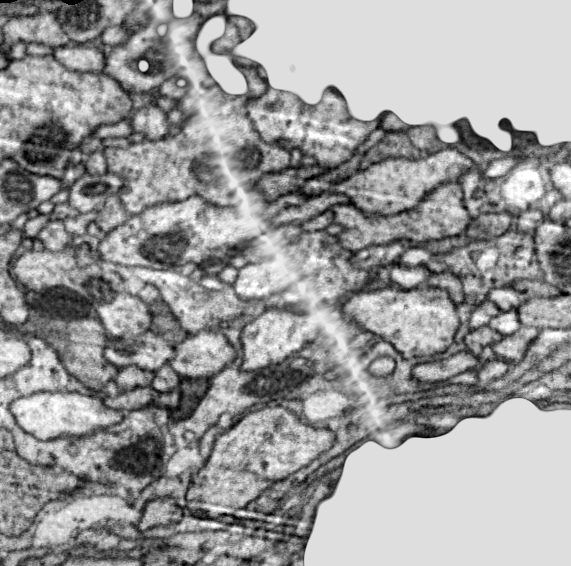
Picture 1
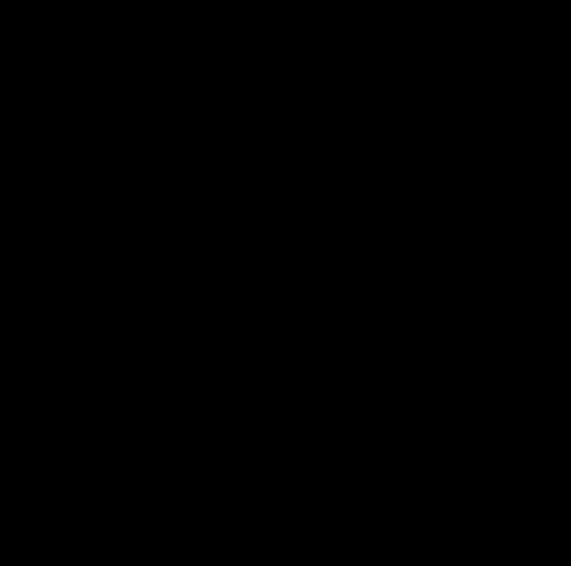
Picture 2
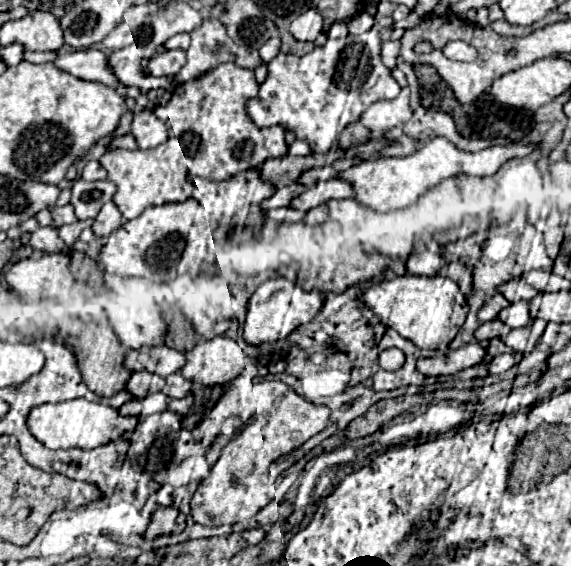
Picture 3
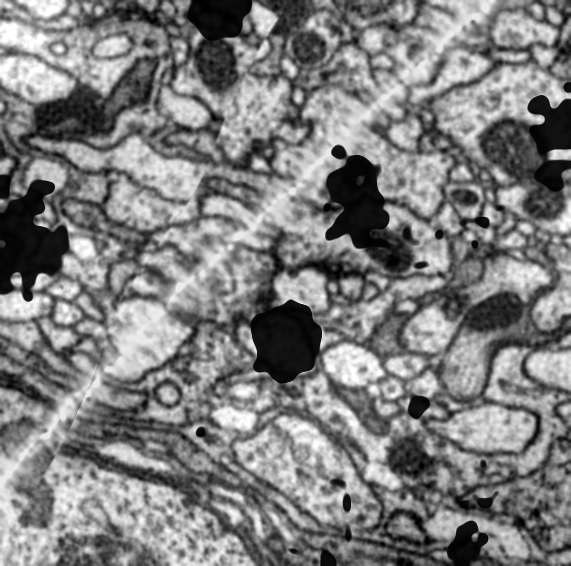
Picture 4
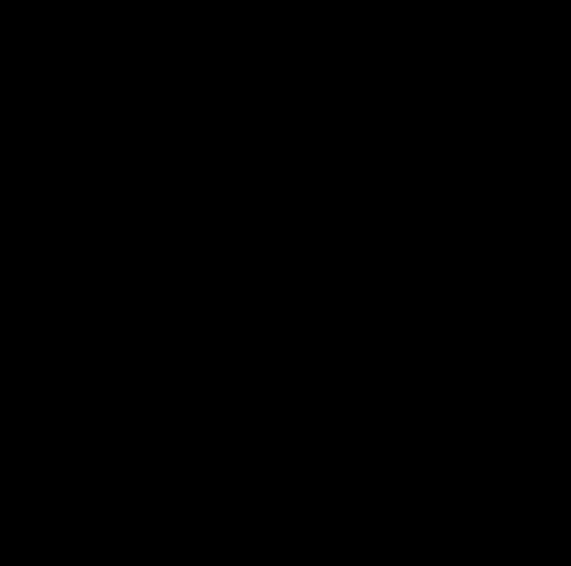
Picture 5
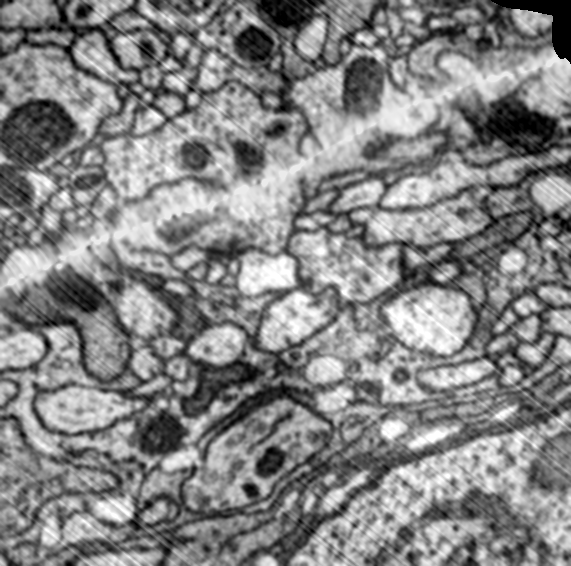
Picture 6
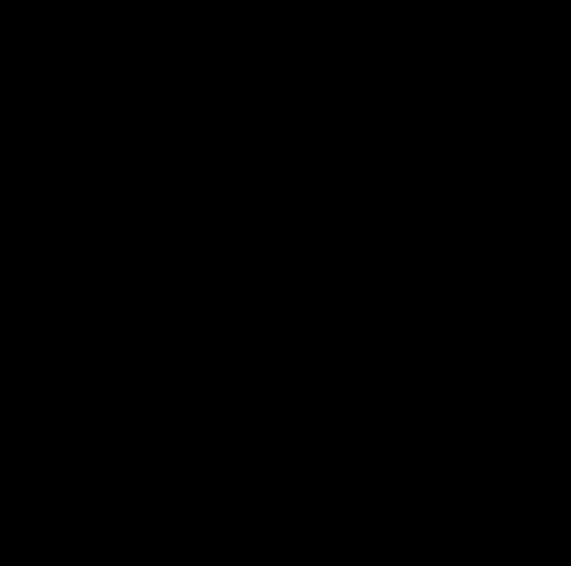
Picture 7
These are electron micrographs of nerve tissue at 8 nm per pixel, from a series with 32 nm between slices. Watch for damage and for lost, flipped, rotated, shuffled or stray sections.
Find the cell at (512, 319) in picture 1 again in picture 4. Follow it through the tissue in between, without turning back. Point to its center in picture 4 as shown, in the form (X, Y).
(64, 314)

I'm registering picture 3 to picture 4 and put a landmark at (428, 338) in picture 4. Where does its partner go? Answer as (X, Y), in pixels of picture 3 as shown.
(142, 333)

